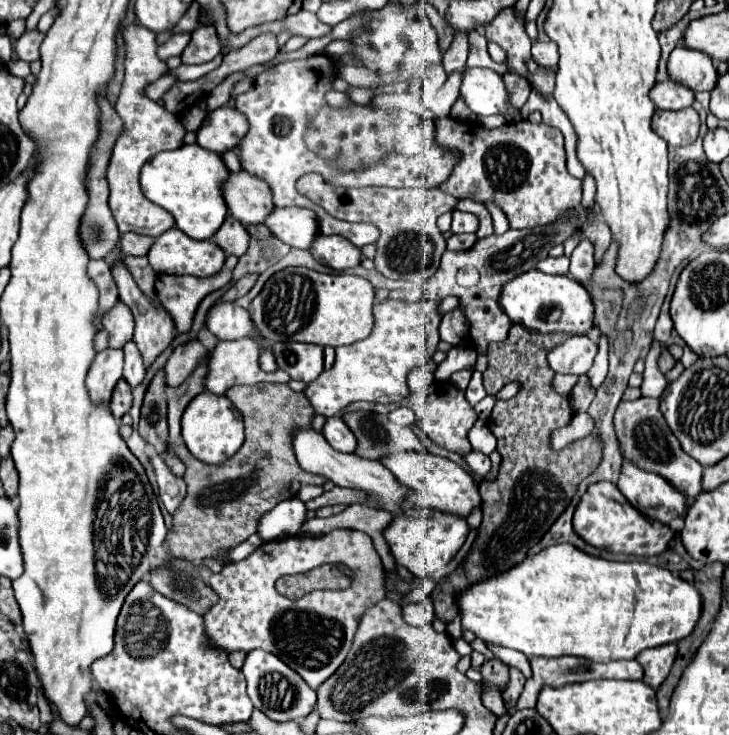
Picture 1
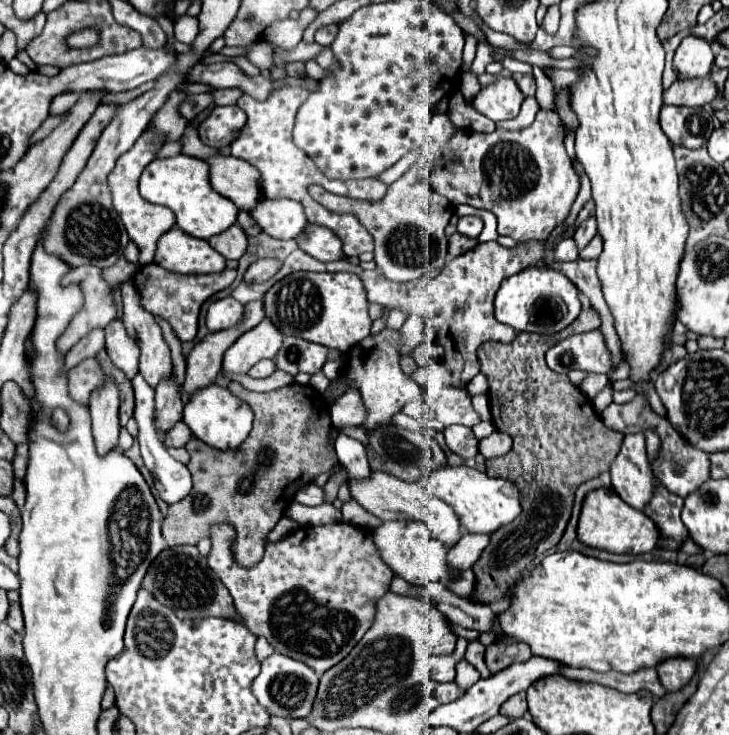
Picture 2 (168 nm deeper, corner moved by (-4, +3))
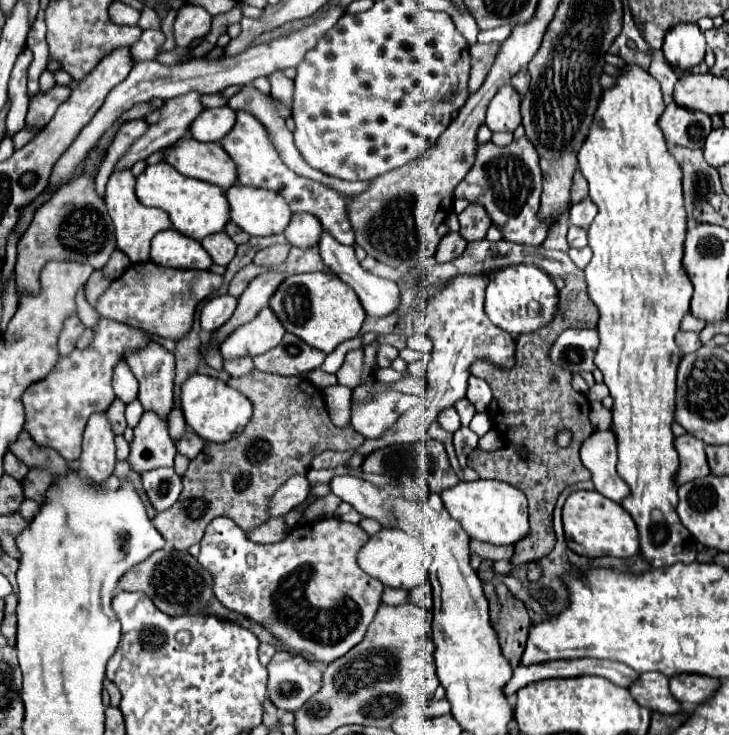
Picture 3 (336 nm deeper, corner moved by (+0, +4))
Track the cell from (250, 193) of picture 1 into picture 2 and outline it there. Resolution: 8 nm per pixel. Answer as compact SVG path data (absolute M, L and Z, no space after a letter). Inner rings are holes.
M216 154L206 158L206 162L210 166L212 188L230 198L240 210L250 212L256 206L256 198L260 198L260 174L256 174L256 168L226 154Z

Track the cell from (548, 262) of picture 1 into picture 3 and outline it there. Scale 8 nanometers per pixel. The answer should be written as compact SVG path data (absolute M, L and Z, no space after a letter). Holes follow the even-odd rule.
M570 225L570 229L568 229L568 245L570 245L572 249L582 249L582 247L586 247L586 245L588 245L588 235L584 233L584 229Z

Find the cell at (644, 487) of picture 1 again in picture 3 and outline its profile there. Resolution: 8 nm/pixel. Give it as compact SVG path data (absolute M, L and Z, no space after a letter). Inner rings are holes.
M610 429L592 433L592 437L582 443L580 457L590 469L598 493L616 503L620 503L622 497L628 497L628 485L624 485L624 479L616 473L616 435Z

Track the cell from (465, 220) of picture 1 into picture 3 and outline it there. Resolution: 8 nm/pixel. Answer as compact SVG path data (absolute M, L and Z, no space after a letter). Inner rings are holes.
M468 205L468 209L464 209L460 215L460 235L466 241L478 241L486 237L488 227L492 225L488 213L484 211L484 207L480 205Z

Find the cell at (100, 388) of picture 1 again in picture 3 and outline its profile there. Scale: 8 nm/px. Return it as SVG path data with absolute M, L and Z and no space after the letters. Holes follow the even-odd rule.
M94 413L84 429L80 467L94 481L104 481L112 475L114 463L116 463L116 447L114 447L112 425L108 425L106 413Z

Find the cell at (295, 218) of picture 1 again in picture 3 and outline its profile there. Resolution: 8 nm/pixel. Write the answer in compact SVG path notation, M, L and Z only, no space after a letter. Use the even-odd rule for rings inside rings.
M234 185L226 197L230 203L230 219L254 237L284 233L292 219L288 203L278 193Z

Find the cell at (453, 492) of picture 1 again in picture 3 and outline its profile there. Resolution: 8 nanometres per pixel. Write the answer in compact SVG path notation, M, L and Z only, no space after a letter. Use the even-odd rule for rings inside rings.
M476 479L460 481L452 489L442 493L442 503L446 511L460 521L462 529L470 539L494 543L494 545L514 545L528 533L528 507L526 497L514 485L496 479Z

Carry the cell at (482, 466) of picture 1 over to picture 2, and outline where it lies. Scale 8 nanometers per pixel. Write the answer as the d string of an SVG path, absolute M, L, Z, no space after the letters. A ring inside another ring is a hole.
M452 424L452 426L446 426L442 432L444 432L446 444L448 444L448 448L452 452L460 454L462 458L476 456L476 452L478 452L478 440L472 434L472 428L462 426L462 424Z

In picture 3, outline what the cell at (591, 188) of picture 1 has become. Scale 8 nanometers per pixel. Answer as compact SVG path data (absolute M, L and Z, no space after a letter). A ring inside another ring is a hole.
M590 247L572 249L572 251L570 251L570 259L572 259L580 269L584 269L584 267L590 263L590 259L592 259L592 249L590 249Z

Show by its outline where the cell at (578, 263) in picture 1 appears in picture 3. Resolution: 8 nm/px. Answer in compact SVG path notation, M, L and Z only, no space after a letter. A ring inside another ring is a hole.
M584 199L570 209L570 223L580 229L588 229L588 225L592 225L592 217L596 217L596 205L590 199Z

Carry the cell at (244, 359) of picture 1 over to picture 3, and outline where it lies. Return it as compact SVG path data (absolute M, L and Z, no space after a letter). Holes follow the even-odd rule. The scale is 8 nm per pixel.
M264 307L252 323L238 327L236 333L232 333L224 339L224 343L220 345L220 353L226 361L230 361L234 357L262 355L262 353L274 349L282 341L284 333L286 333L286 329L278 321L278 317L272 313L272 309Z

